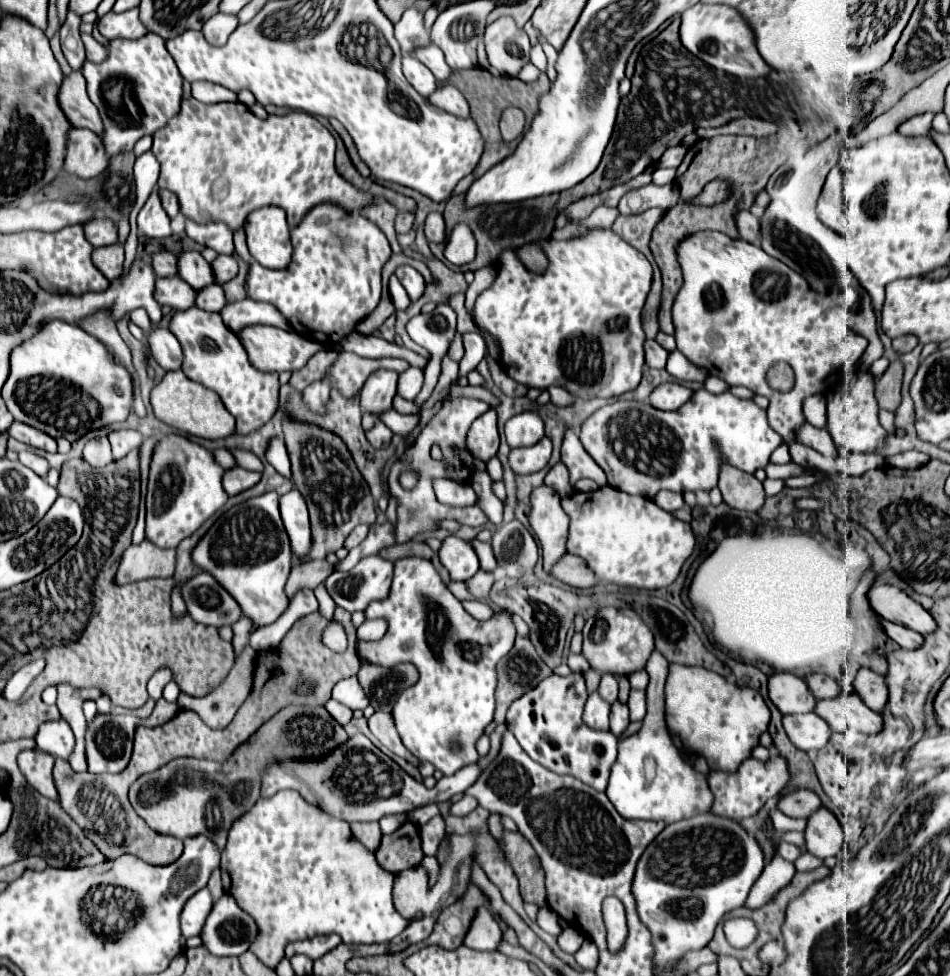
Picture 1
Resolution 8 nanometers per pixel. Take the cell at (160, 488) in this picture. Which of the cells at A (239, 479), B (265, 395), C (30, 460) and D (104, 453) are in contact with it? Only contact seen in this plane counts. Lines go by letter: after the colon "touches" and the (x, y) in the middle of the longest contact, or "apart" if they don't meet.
A: touches (223, 486)
B: apart
C: apart
D: apart

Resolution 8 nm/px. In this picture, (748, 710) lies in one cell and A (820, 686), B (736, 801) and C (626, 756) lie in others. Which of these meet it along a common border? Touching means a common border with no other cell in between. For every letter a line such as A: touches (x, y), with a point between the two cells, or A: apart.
A: apart
B: touches (731, 771)
C: touches (664, 699)

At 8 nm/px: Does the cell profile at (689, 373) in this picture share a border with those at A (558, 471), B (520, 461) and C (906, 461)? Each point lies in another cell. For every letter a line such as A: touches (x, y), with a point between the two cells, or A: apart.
A: apart
B: apart
C: apart

